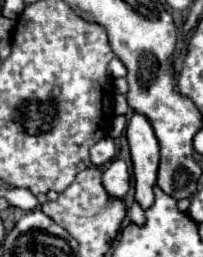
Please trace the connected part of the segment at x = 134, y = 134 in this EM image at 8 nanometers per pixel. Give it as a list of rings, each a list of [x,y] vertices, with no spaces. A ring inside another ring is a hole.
[[[134,113],[126,127],[126,137],[130,145],[130,155],[132,155],[132,171],[134,171],[134,187],[136,187],[136,201],[142,205],[142,209],[148,209],[154,203],[154,193],[152,187],[156,185],[156,173],[158,173],[158,145],[154,145],[152,139],[156,139],[152,125],[144,115]],[[150,129],[150,131],[146,131]],[[146,141],[148,143],[140,143]]]

